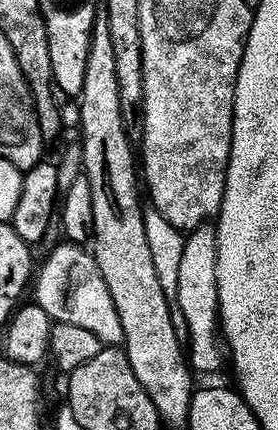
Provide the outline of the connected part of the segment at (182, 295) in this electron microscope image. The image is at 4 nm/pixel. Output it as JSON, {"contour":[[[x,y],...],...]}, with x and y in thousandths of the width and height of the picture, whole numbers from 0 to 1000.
{"contour":[[[763,514],[727,519],[662,551],[651,605],[637,619],[637,674],[626,695],[680,777],[676,844],[705,867],[766,865],[809,842],[809,819],[788,793],[777,595],[777,535]]]}

